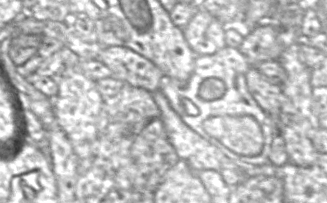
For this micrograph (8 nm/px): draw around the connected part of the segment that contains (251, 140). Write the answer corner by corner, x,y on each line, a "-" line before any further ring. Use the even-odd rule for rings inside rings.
251,115
213,116
204,121
203,127
209,135
236,154
257,156
263,150
262,129

